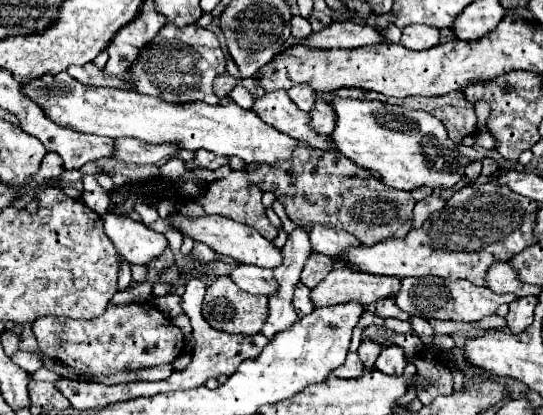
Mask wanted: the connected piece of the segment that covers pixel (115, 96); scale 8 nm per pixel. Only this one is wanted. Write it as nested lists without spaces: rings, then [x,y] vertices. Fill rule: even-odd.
[[[66,72],[36,78],[30,84],[24,84],[22,90],[34,102],[38,102],[50,120],[84,134],[98,134],[108,138],[128,136],[152,144],[174,144],[192,152],[204,148],[218,156],[238,156],[244,162],[258,164],[288,160],[292,158],[296,144],[302,144],[268,126],[258,118],[258,114],[254,114],[254,110],[244,110],[236,102],[216,106],[206,102],[166,102],[164,98],[154,98],[130,90],[90,88]]]

